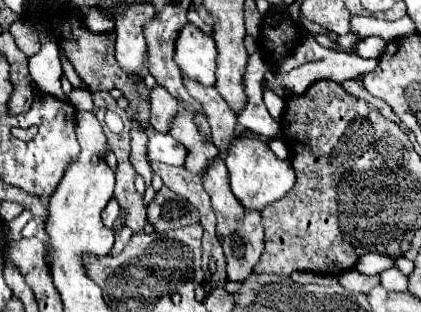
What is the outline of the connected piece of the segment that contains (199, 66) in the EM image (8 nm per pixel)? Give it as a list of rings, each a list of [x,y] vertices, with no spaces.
[[[191,23],[181,29],[175,61],[187,77],[203,85],[215,85],[215,57],[217,47],[211,35],[205,35]]]

